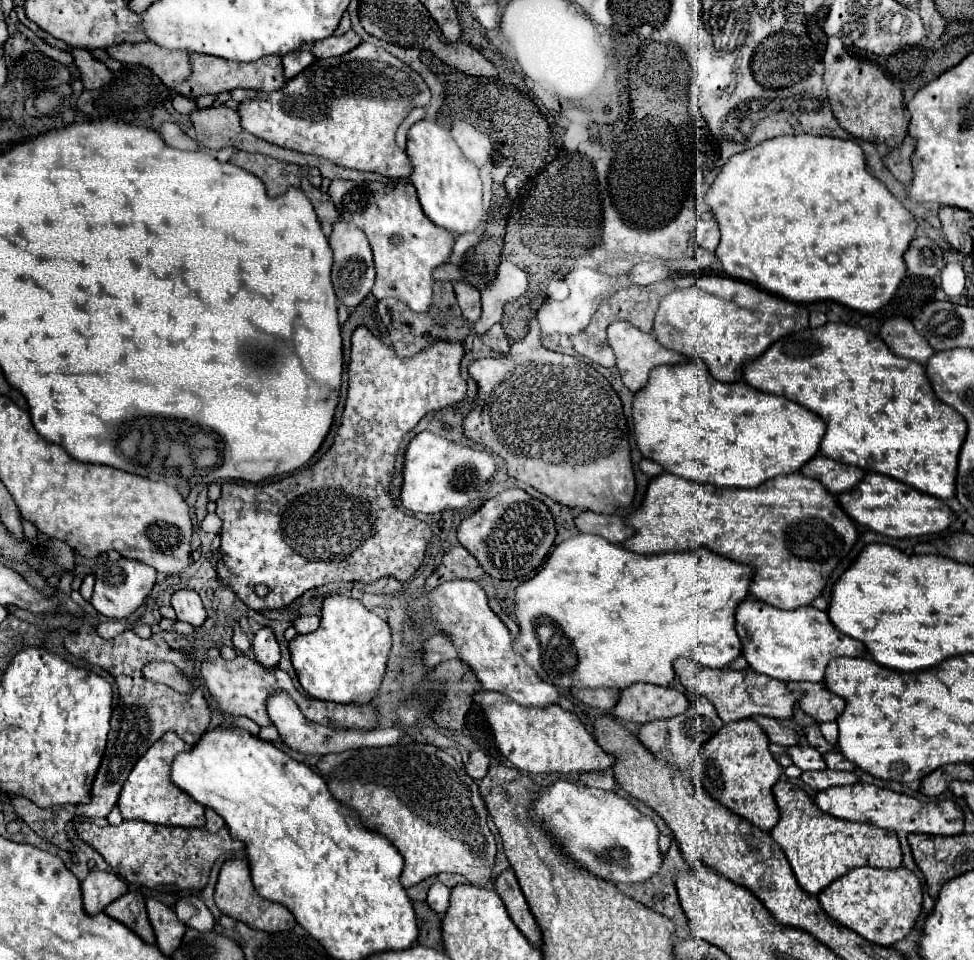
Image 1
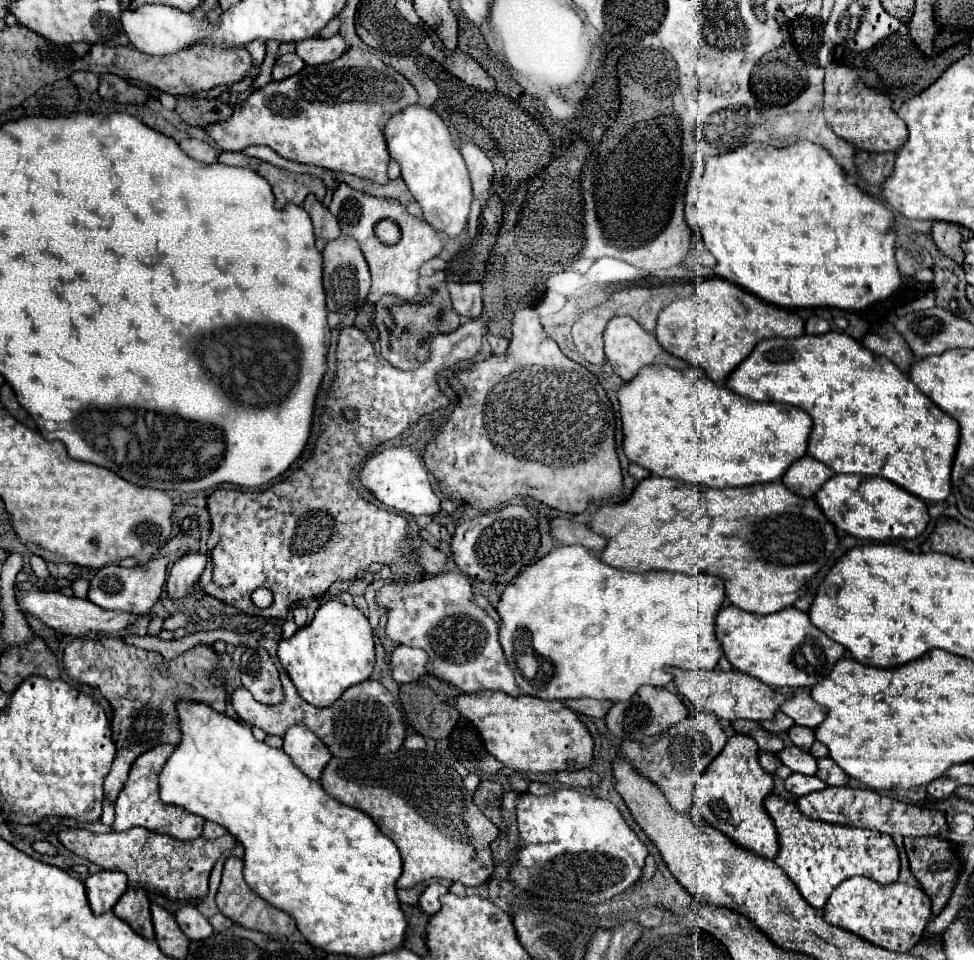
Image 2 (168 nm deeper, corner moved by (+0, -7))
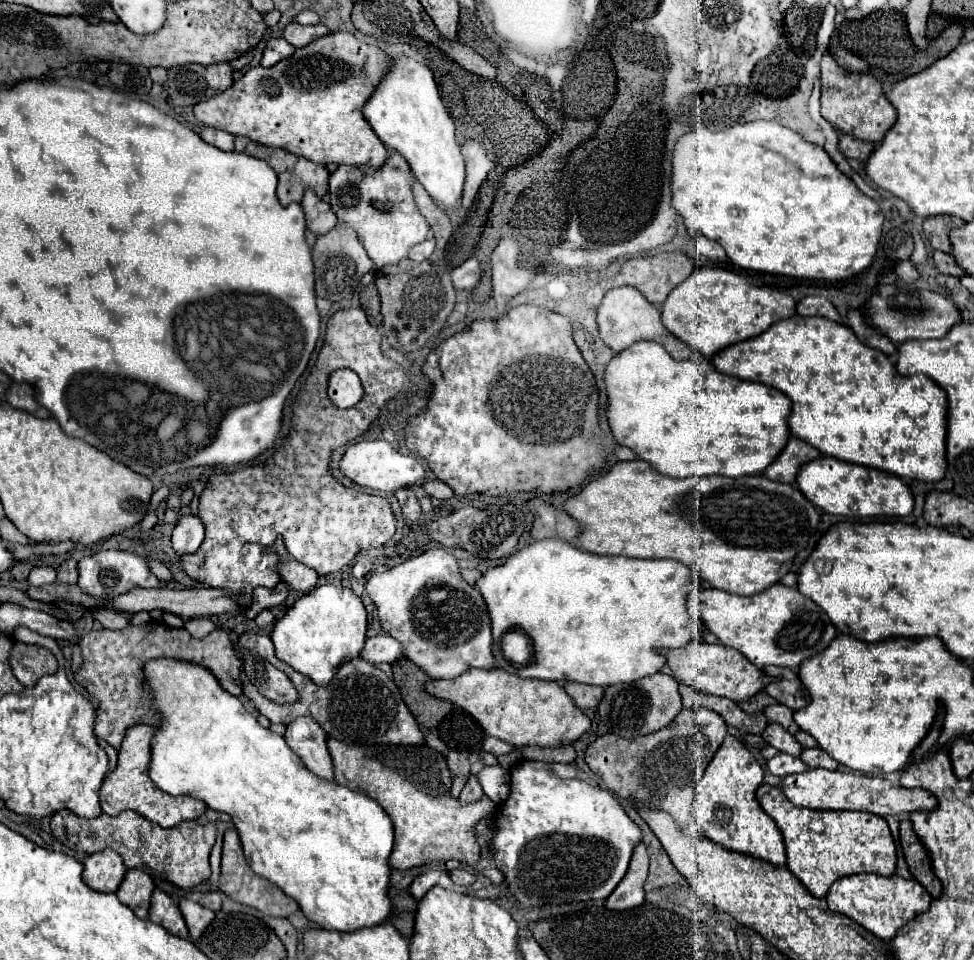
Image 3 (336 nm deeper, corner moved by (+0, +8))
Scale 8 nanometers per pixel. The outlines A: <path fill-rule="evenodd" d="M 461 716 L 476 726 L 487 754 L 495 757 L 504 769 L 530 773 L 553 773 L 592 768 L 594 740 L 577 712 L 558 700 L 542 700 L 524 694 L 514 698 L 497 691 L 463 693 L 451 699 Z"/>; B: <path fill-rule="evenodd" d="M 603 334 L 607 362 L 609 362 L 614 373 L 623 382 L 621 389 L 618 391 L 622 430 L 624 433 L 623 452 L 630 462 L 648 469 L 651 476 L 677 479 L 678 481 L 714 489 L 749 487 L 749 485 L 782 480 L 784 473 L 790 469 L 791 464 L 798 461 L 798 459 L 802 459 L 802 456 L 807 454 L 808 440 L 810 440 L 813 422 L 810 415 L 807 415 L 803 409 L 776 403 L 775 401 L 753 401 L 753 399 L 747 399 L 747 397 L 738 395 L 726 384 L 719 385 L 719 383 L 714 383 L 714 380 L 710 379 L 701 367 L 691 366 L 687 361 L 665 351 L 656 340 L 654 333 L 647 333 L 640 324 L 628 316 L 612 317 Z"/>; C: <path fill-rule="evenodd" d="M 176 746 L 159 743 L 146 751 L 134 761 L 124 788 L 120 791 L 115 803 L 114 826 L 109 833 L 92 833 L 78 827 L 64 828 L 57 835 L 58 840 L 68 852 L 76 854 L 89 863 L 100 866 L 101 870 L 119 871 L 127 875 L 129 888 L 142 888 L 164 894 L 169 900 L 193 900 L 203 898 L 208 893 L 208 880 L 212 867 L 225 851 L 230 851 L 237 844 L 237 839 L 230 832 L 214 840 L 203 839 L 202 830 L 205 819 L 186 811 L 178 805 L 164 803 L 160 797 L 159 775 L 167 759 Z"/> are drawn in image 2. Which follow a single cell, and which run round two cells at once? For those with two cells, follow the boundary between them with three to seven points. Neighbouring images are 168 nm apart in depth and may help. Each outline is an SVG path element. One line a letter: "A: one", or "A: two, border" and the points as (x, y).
A: one
B: two, border (690, 365), (679, 369), (663, 363), (654, 363), (644, 366), (635, 377), (623, 384)
C: two, border (112, 830), (120, 831), (137, 825), (181, 840), (192, 840), (201, 836)

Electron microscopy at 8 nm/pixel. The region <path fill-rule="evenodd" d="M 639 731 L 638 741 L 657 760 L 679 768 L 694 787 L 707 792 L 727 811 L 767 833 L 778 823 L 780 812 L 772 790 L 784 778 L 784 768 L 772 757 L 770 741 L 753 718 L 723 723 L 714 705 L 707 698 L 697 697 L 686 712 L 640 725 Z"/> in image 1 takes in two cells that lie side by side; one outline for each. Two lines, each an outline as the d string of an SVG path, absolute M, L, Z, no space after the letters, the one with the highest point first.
M697 697L695 702L691 700L688 710L679 716L640 725L637 738L657 760L663 760L666 764L679 768L681 773L688 774L687 768L697 758L702 746L719 732L722 725L723 720L718 716L714 705L707 698Z
M753 718L723 723L719 732L710 738L706 745L702 746L697 758L687 768L688 779L691 780L694 787L707 792L707 795L718 801L727 811L744 818L750 824L767 833L773 830L774 825L780 819L780 812L774 801L772 790L776 782L784 778L784 768L772 757L769 744L770 741L768 741L765 732Z

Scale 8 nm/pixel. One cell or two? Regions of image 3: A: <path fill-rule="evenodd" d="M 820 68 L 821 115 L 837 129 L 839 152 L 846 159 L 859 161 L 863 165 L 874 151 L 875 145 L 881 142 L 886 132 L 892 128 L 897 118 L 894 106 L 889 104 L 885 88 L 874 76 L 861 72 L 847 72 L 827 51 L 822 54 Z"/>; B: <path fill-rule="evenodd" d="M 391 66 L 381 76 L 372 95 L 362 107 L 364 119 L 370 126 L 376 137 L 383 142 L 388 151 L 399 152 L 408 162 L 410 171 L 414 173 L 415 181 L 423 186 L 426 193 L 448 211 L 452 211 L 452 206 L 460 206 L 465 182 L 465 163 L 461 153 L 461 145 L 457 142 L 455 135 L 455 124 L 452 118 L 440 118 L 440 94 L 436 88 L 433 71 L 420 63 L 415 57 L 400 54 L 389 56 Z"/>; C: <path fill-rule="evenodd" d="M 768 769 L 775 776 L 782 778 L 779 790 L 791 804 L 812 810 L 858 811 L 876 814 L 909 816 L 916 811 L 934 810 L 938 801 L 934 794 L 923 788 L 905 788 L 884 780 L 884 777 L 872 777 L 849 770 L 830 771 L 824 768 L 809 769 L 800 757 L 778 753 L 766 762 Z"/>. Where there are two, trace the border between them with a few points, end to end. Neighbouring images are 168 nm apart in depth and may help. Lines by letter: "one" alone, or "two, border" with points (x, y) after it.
A: two, border (837, 131), (840, 130), (856, 138), (869, 141), (874, 145)
B: one
C: two, border (808, 769), (789, 773), (781, 777)

